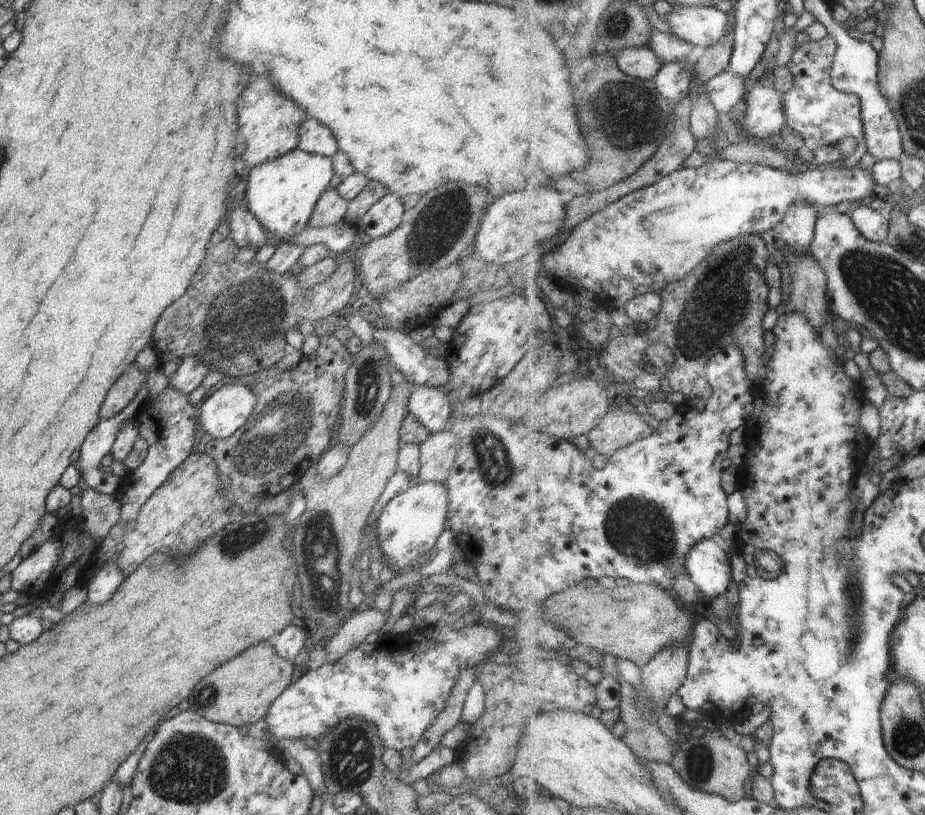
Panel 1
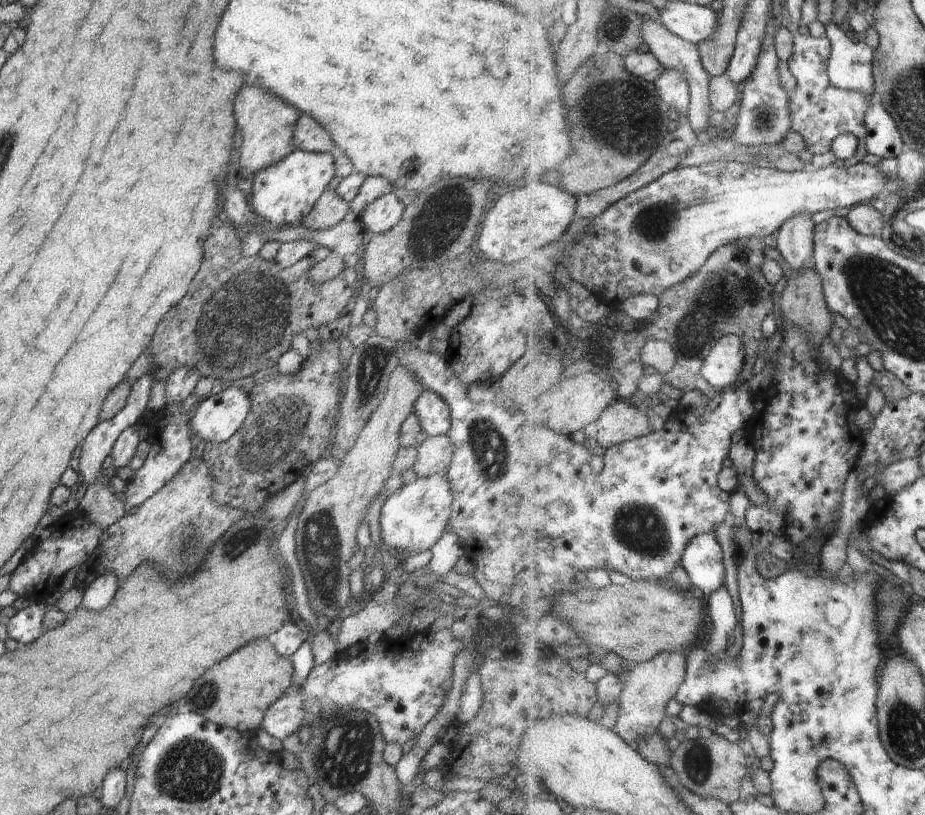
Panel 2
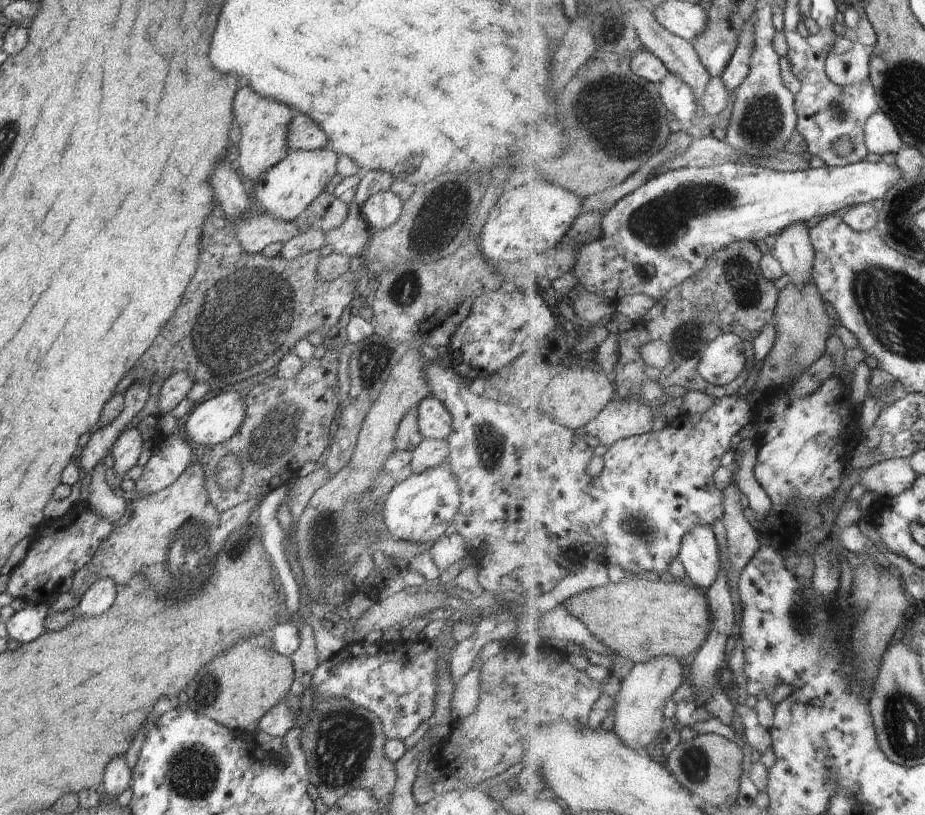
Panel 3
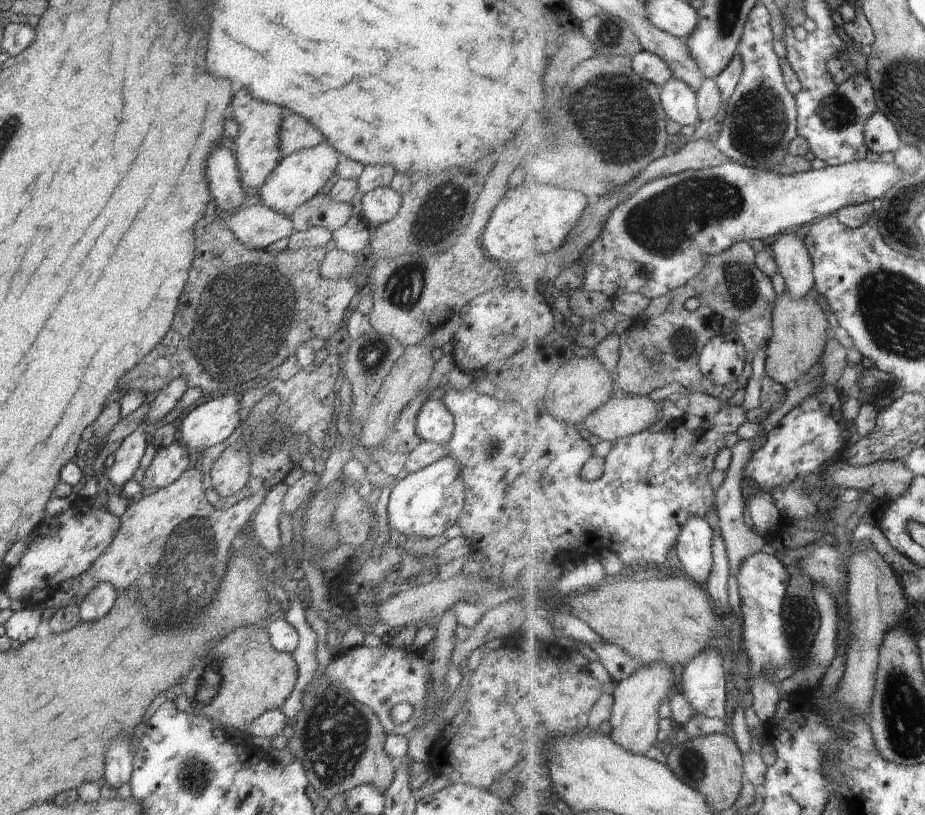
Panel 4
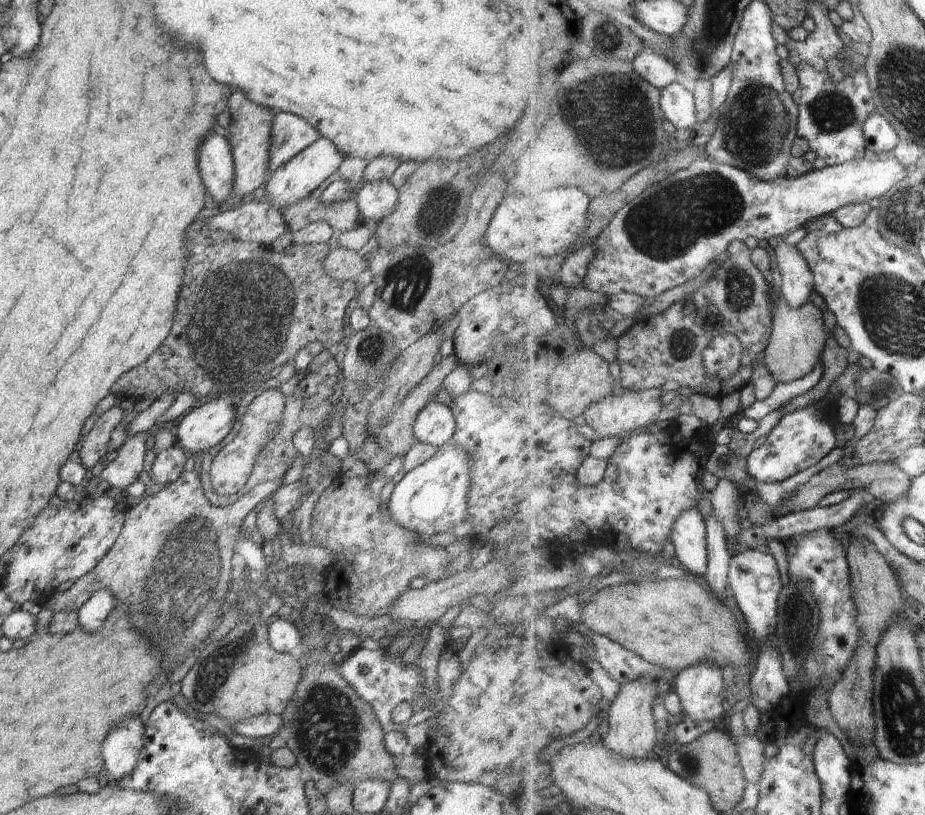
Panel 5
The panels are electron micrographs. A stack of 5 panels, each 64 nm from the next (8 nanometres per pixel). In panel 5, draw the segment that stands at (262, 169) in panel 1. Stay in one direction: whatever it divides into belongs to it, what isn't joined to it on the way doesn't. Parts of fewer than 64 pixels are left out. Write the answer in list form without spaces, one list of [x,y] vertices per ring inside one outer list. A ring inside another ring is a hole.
[[[320,137],[314,144],[281,164],[264,183],[261,191],[268,196],[279,209],[285,209],[292,203],[310,196],[326,178],[339,169],[344,160],[343,154],[326,137]]]

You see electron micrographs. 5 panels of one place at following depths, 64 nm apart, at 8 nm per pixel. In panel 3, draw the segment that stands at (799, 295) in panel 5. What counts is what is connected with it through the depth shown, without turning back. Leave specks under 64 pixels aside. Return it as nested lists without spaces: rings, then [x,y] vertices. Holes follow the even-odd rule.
[[[806,222],[787,226],[775,242],[774,255],[781,260],[792,283],[805,285],[812,281],[817,252],[810,226]]]

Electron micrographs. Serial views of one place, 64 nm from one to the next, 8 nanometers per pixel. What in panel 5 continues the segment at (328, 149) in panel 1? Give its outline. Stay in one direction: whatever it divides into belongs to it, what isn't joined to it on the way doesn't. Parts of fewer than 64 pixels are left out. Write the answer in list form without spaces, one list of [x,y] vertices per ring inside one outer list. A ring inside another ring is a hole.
[[[275,111],[271,128],[269,176],[320,137],[321,134],[302,117],[286,111]]]

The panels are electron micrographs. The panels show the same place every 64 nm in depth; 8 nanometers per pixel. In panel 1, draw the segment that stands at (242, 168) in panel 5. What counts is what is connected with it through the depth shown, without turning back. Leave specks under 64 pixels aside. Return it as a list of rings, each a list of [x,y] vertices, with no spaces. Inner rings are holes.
[[[266,72],[252,76],[250,86],[238,100],[238,126],[246,140],[246,166],[254,168],[258,164],[292,152],[298,146],[298,128],[306,116],[306,112],[298,108],[294,100],[278,92]]]

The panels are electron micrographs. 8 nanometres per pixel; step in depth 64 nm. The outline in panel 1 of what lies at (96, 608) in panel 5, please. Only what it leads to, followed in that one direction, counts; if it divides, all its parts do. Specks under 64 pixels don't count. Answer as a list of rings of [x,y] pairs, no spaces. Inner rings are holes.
[[[108,562],[106,566],[103,566],[94,574],[94,578],[89,583],[85,584],[87,601],[92,606],[100,606],[100,604],[108,602],[120,587],[120,584],[124,582],[124,578],[122,572],[116,568],[116,564]]]

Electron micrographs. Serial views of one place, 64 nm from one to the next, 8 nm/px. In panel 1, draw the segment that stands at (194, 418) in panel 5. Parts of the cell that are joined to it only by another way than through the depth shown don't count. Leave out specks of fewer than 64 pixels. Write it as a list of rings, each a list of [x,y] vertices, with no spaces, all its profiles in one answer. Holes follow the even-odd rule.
[[[239,382],[232,384],[232,386],[222,386],[220,390],[214,392],[212,396],[206,397],[197,406],[197,417],[200,418],[197,426],[202,429],[203,435],[208,434],[214,440],[228,439],[228,436],[232,436],[234,432],[239,431],[248,421],[248,416],[252,415],[255,407],[256,396],[246,386],[243,386]]]

